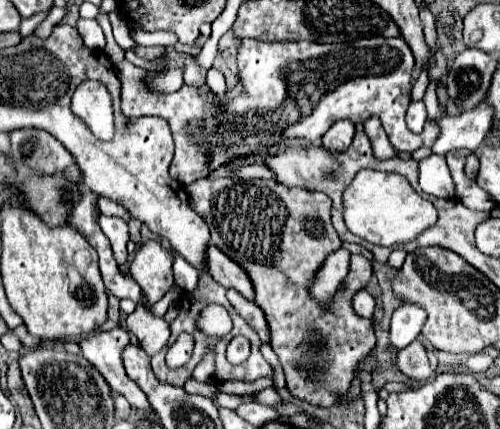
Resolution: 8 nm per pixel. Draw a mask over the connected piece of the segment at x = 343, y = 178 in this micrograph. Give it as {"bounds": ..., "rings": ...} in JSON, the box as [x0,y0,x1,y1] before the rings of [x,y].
{"bounds":[267,133,417,263],"rings":[[[357,133],[353,137],[353,143],[349,145],[349,149],[345,153],[331,153],[331,151],[325,151],[323,147],[309,147],[309,149],[283,149],[279,155],[267,159],[267,165],[275,171],[277,175],[277,181],[287,185],[287,187],[305,187],[309,191],[323,191],[331,197],[333,201],[333,227],[339,235],[341,241],[347,241],[347,243],[357,243],[365,249],[369,249],[373,253],[373,257],[381,263],[387,261],[389,253],[391,253],[391,247],[377,247],[377,245],[371,245],[363,239],[359,239],[357,235],[353,235],[345,223],[343,223],[343,201],[341,201],[341,193],[345,191],[345,187],[353,181],[353,177],[357,175],[357,171],[361,169],[377,169],[377,171],[391,171],[391,173],[399,173],[403,177],[409,179],[409,183],[413,185],[413,189],[417,191],[417,161],[415,159],[401,159],[401,157],[391,157],[391,159],[377,159],[373,155],[373,149],[371,149],[371,141],[365,133]]]}

